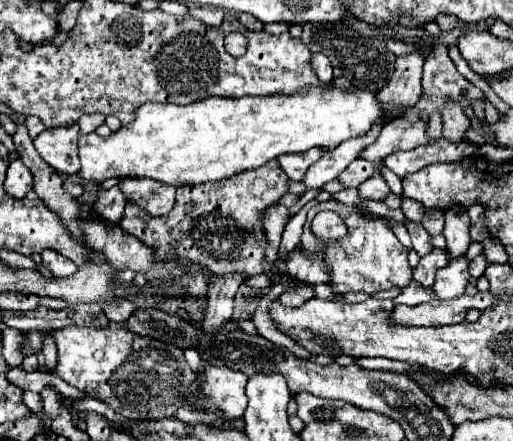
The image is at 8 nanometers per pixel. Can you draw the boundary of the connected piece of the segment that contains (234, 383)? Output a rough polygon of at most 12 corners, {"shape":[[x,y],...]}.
{"shape":[[209,366],[201,390],[225,416],[243,416],[247,376]]}

